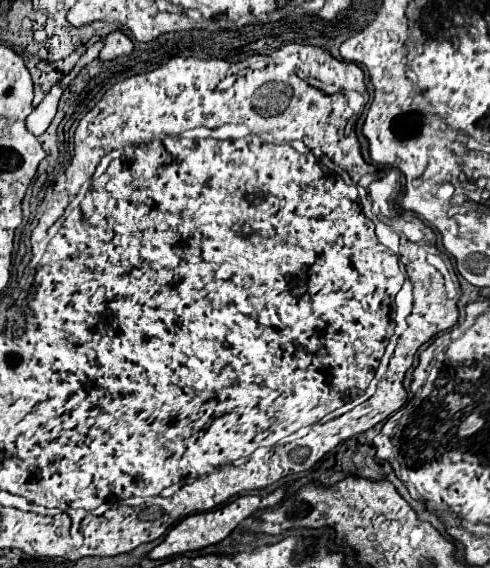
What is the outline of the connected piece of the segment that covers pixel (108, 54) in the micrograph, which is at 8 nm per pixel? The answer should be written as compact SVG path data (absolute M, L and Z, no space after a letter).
M116 30L104 38L104 48L100 52L100 60L112 60L116 56L130 54L130 52L132 52L132 40L126 34L122 34L120 30Z

